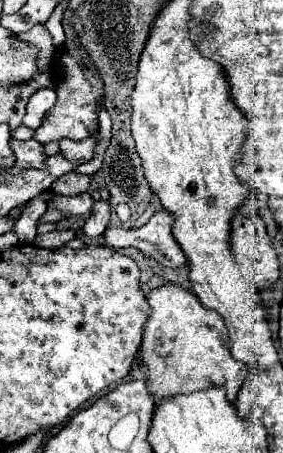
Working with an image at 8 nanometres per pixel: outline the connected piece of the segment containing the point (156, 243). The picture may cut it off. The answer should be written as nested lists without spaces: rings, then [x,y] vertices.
[[[159,211],[141,229],[121,229],[121,227],[111,229],[109,227],[103,233],[103,237],[105,237],[105,243],[113,249],[135,247],[145,257],[155,259],[163,267],[177,269],[185,265],[187,257],[183,255],[181,247],[171,235],[171,227],[173,227],[173,217],[169,217],[167,211]]]

